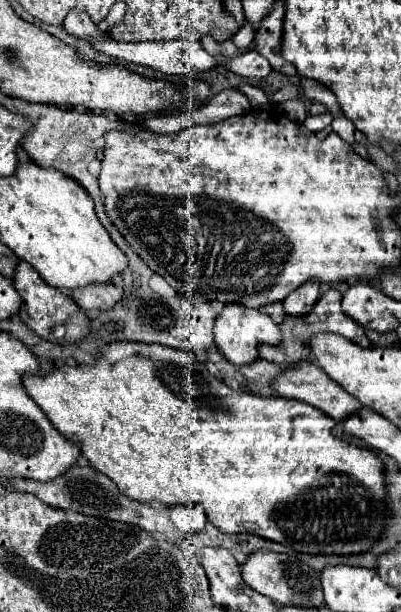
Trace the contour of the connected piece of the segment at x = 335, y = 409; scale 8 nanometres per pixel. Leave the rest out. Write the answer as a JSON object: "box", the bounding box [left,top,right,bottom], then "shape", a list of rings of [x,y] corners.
{"box":[273,363,363,421],"shape":[[[301,363],[295,369],[287,369],[273,381],[273,389],[287,399],[297,399],[309,403],[335,421],[341,421],[349,409],[363,409],[363,405],[345,389],[341,389],[333,379],[323,371],[317,369],[313,363]]]}

